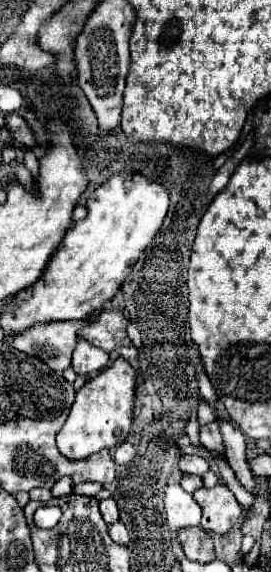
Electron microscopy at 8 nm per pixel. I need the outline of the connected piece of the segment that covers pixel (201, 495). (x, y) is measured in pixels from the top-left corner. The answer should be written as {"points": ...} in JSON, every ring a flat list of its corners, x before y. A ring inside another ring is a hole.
{"points":[[216,484,210,490,200,488,194,492,194,500,202,508,200,526,210,532,226,534,242,514,240,504,236,502,234,494,230,492,230,488,226,484]]}

